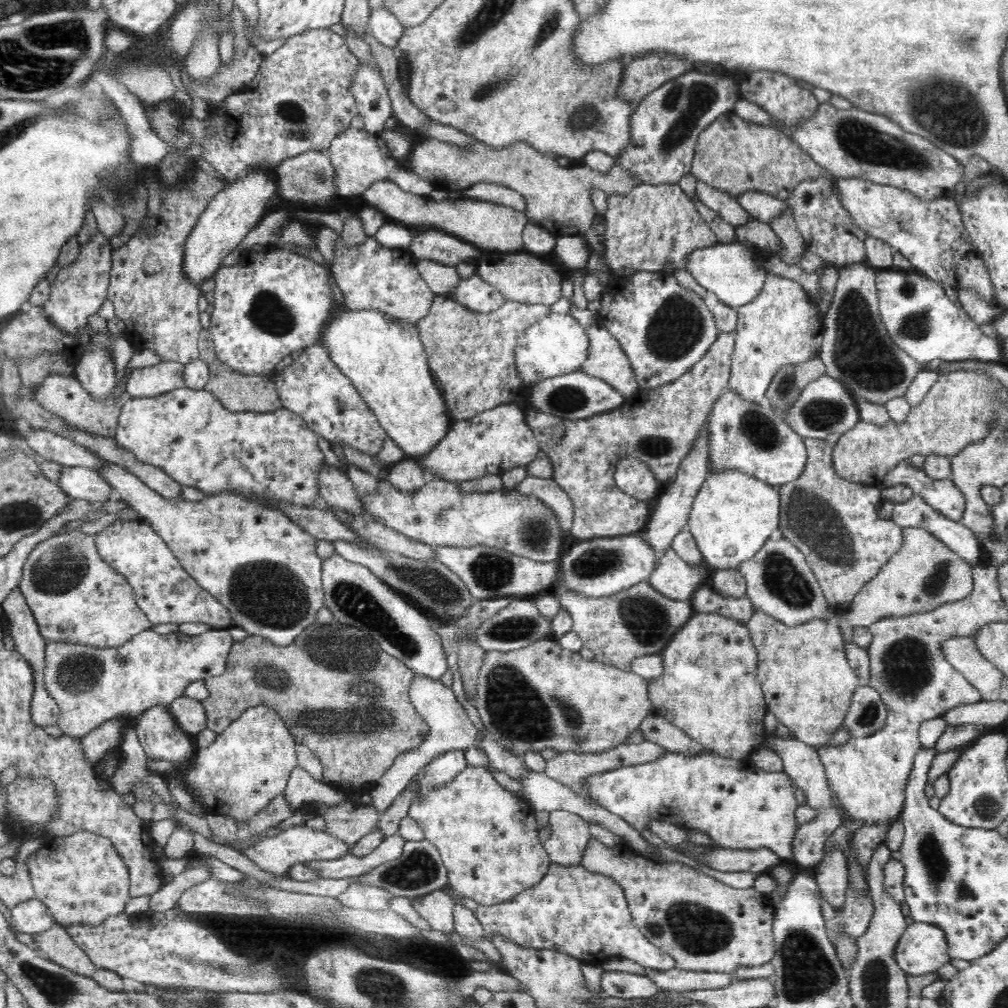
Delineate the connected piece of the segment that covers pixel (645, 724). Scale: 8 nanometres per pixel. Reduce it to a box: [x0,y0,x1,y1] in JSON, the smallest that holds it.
[639,714,710,755]

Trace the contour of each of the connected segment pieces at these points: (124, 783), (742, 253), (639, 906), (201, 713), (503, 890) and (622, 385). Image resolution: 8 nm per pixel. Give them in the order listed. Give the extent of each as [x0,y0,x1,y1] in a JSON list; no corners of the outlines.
[[107,721,180,809],[685,242,768,308],[581,837,775,973],[166,695,207,736],[408,766,552,905],[581,323,640,397]]

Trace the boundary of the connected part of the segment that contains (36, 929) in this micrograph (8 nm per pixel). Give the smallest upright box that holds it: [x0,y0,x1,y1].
[9,897,55,935]

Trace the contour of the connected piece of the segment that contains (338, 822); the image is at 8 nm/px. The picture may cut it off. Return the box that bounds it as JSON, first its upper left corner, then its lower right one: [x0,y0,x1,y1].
[322,801,381,848]

